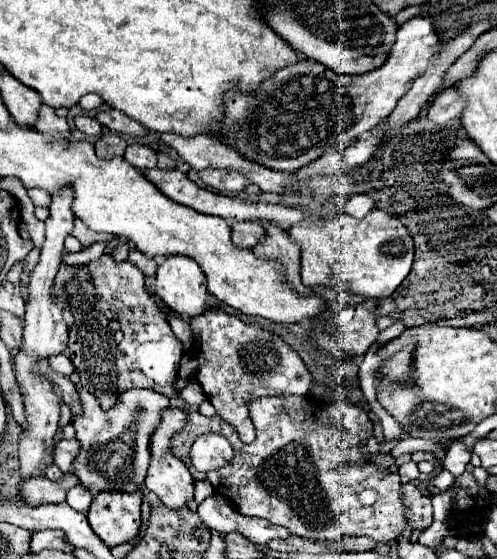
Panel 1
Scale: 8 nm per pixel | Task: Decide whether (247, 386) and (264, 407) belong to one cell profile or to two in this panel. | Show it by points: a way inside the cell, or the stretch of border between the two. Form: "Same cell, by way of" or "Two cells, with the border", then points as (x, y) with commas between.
Two cells, with the border (249, 444), (256, 441), (257, 434), (250, 417), (251, 402), (264, 397), (302, 396)

